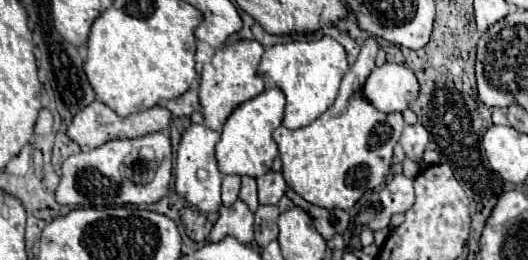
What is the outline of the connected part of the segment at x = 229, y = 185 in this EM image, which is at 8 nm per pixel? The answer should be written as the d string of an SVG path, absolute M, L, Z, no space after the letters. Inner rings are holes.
M226 175L222 181L222 205L232 207L232 203L238 199L238 191L240 191L240 177Z

